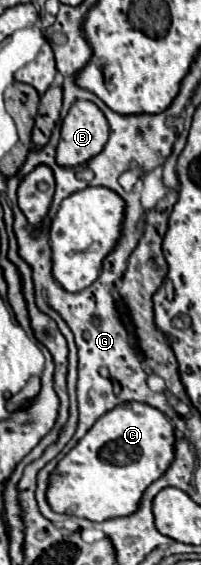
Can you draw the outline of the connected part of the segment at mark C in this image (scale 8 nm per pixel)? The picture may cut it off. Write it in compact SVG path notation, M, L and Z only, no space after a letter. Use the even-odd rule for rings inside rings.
M141 402L115 406L99 418L85 438L51 474L47 500L53 512L103 522L137 512L145 490L175 460L175 428L157 408Z

